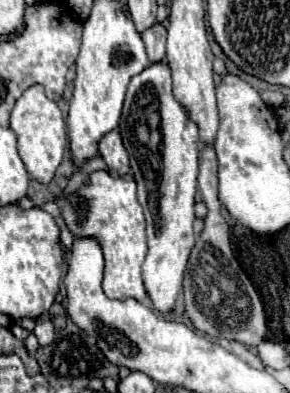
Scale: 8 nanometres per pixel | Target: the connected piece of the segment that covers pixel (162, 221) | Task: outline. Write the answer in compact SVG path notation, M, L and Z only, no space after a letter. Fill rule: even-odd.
M165 62L151 64L139 76L131 78L119 132L125 136L125 146L131 158L131 170L137 182L137 196L147 220L149 254L143 262L143 284L151 298L153 310L169 314L181 294L183 274L191 248L195 244L195 193L197 190L197 126L187 118L185 110L173 98L171 72ZM123 126L129 128L123 128Z

